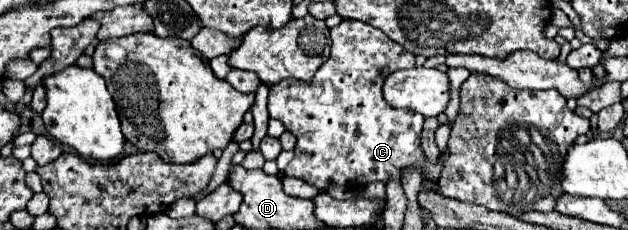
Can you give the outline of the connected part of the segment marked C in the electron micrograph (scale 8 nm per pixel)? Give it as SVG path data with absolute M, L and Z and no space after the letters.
M342 21L338 27L330 29L332 37L332 53L326 65L318 69L312 83L304 81L280 81L278 85L270 85L268 95L268 113L272 119L280 119L286 129L296 135L294 159L284 169L286 175L304 179L318 189L326 191L330 185L342 185L348 189L364 189L372 181L388 181L388 177L400 179L404 167L418 163L422 169L424 155L420 149L420 131L424 117L408 111L394 109L386 103L382 95L384 79L398 71L414 67L414 53L406 53L400 45L394 45L380 29L364 23L364 21Z

